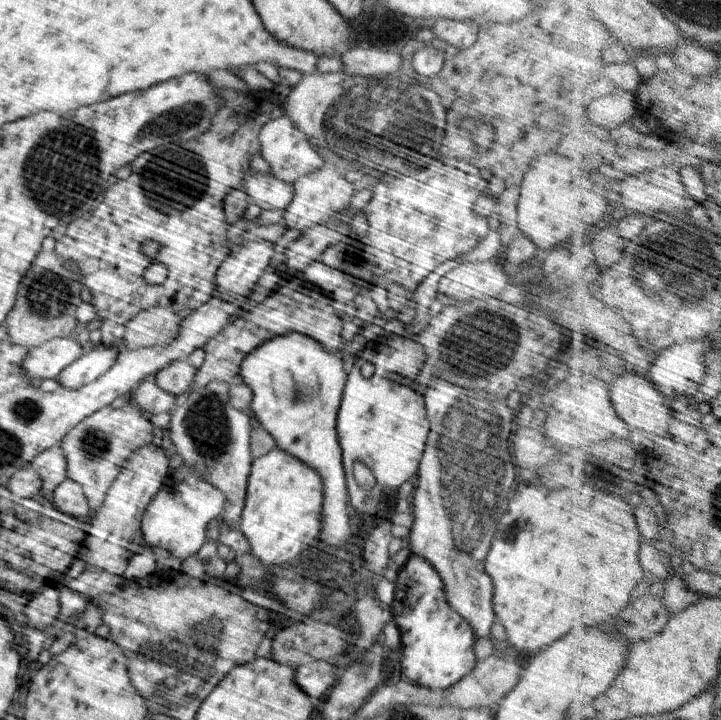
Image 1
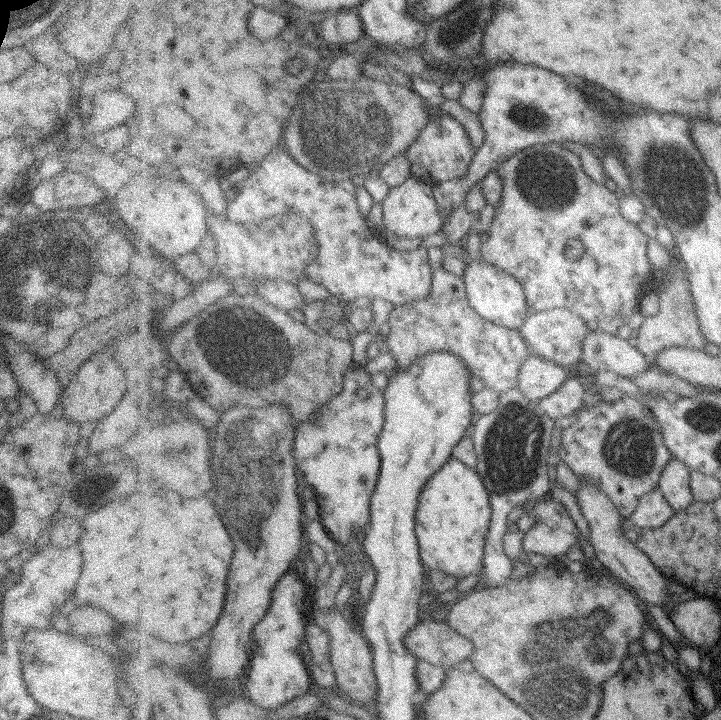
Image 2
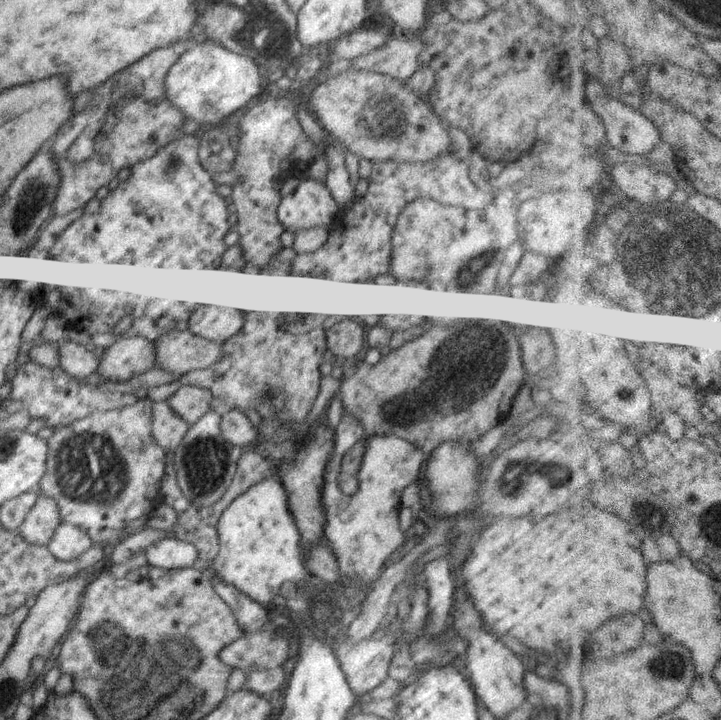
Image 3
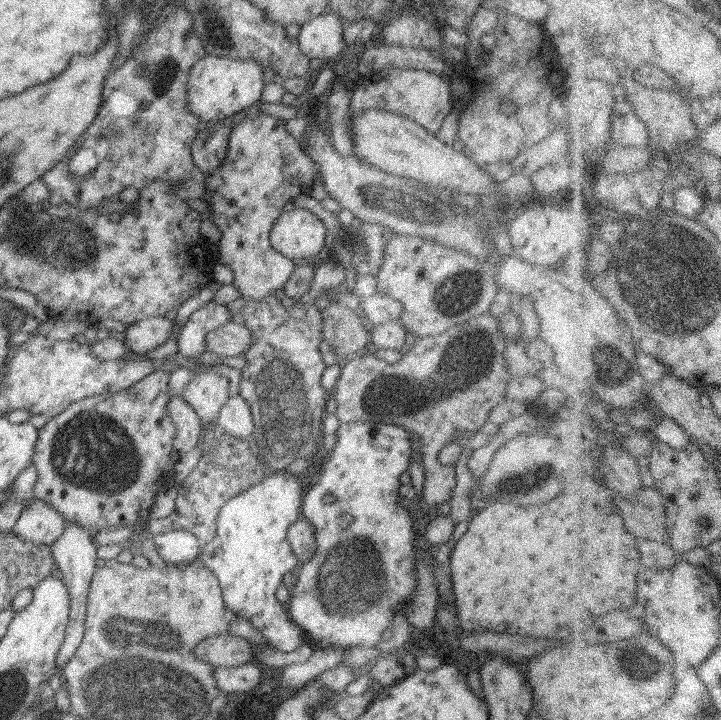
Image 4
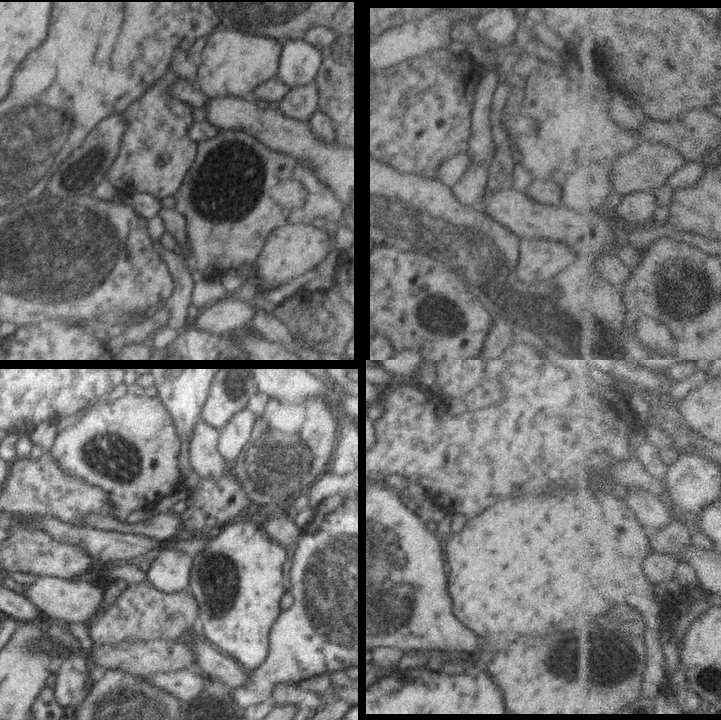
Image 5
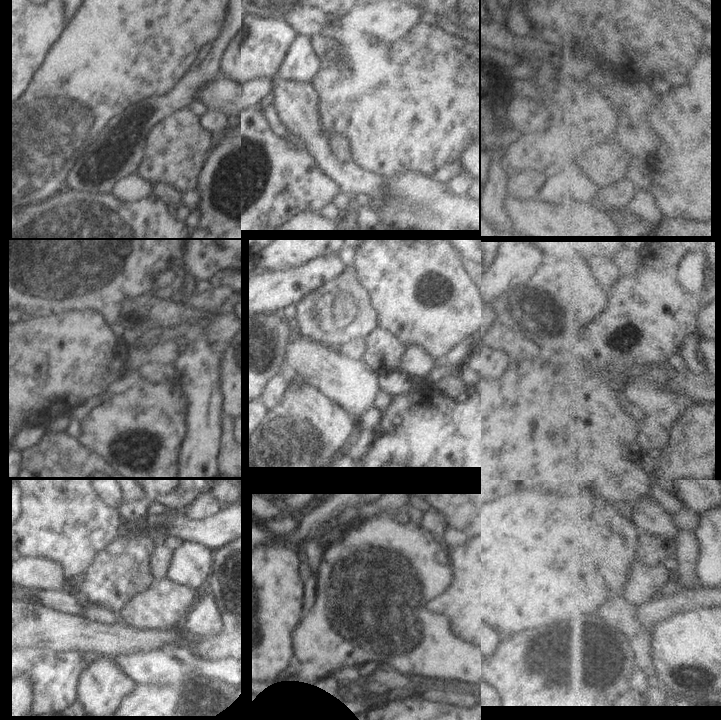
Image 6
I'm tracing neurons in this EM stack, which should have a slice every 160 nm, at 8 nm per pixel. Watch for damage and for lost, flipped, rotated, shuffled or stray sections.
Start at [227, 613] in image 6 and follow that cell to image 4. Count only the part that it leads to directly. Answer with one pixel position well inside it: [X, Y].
[251, 554]

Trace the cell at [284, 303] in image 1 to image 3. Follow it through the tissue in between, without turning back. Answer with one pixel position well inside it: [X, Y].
[263, 370]

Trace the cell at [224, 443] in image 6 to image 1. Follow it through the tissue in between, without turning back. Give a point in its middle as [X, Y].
[153, 400]

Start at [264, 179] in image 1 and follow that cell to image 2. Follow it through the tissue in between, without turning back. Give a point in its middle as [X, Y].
[523, 106]

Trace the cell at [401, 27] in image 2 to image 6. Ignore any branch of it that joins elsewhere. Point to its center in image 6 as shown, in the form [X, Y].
[302, 64]

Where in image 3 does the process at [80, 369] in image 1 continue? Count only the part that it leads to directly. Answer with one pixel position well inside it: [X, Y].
[128, 358]

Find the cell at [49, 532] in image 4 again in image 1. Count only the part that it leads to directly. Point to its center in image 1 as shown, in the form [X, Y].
[51, 465]

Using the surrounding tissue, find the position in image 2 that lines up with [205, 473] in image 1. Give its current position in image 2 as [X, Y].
[515, 473]

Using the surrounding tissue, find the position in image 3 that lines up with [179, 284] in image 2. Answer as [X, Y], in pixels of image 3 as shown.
[542, 273]

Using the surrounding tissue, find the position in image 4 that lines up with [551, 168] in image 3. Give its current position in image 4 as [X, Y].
[550, 177]

